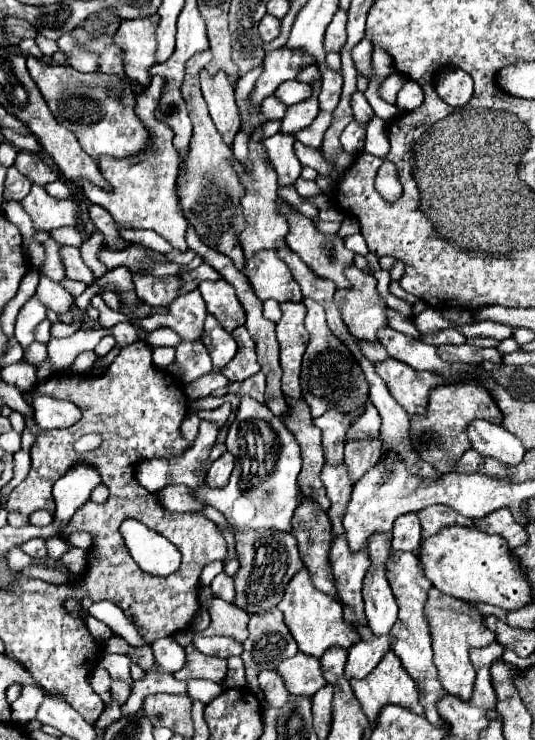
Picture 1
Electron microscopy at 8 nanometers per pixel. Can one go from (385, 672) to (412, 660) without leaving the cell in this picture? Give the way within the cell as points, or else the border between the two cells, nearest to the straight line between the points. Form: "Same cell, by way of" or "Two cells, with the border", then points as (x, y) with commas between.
Two cells, with the border (391, 649), (401, 660), (401, 664), (407, 671), (407, 674), (415, 681), (419, 691), (419, 702), (425, 709), (424, 715)

